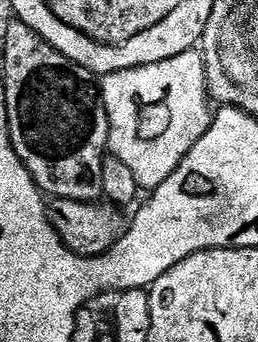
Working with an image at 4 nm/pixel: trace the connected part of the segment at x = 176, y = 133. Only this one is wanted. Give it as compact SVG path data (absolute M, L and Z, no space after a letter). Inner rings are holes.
M200 51L108 73L99 87L109 119L108 151L135 174L141 190L152 190L167 182L209 128L211 101L205 90L205 59Z

